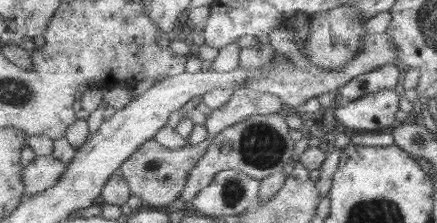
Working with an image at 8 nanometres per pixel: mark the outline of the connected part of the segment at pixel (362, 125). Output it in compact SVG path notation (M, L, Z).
M395 88L380 89L351 101L346 107L339 106L335 117L350 133L375 132L395 126L400 97Z

